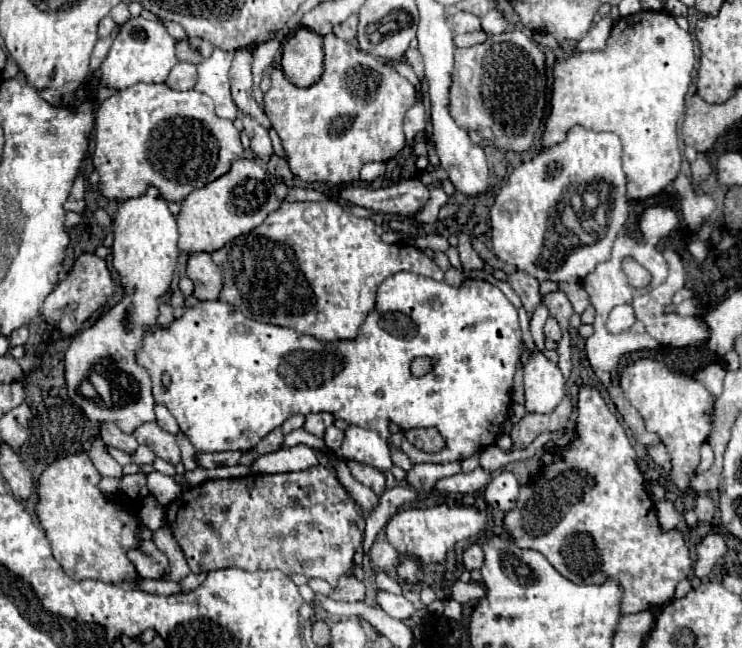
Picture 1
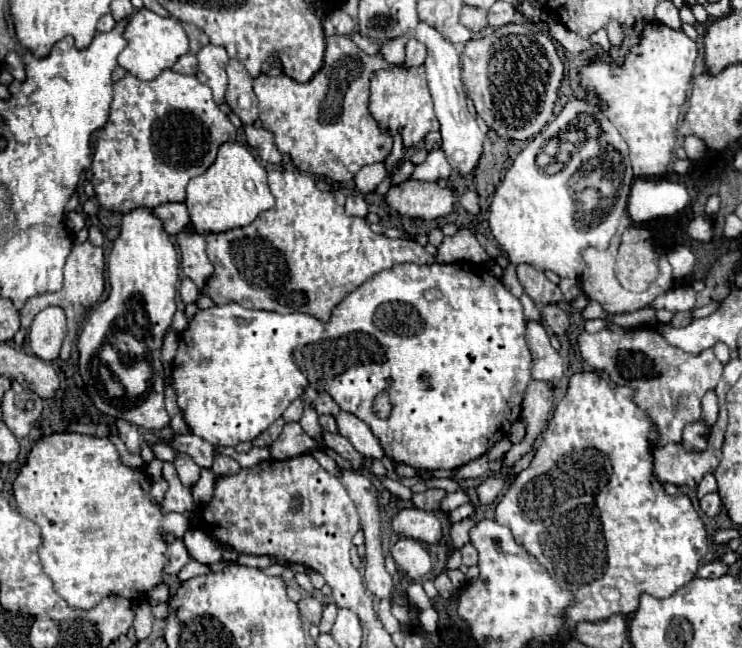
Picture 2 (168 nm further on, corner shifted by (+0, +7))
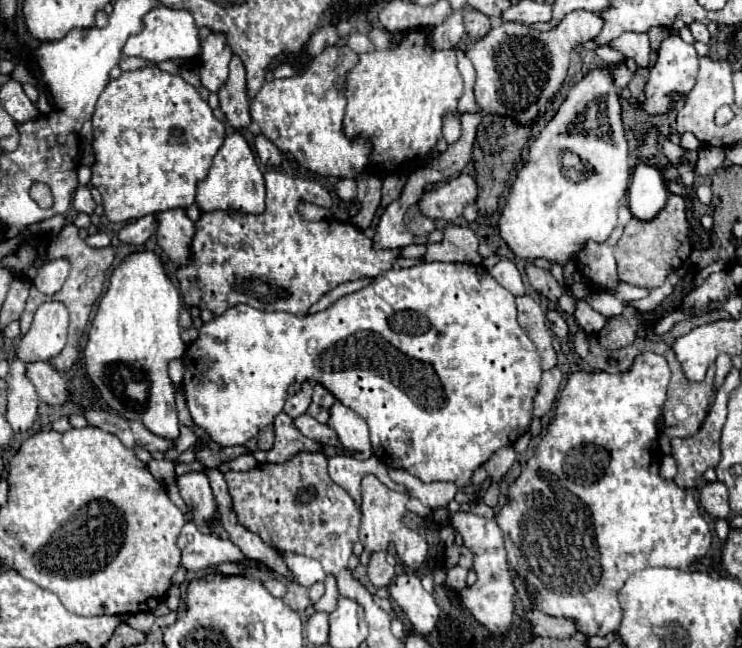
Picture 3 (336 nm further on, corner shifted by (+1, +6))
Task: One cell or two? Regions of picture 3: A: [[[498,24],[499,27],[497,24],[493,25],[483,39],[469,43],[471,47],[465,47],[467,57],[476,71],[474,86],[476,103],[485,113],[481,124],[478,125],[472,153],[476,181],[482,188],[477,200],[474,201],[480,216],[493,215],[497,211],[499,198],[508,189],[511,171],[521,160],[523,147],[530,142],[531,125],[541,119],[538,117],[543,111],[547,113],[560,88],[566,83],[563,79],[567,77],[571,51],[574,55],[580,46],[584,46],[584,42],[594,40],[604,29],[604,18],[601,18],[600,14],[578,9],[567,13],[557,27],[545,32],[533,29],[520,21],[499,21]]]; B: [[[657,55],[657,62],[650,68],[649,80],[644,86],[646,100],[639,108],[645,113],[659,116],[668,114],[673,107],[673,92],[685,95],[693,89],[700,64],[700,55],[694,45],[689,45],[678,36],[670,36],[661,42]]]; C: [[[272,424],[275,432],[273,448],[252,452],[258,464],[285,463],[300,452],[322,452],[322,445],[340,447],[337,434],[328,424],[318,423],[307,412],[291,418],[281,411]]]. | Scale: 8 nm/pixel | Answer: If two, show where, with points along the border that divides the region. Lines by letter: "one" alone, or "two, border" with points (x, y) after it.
A: two, border (485, 113), (491, 112), (505, 115), (521, 124), (530, 126)
B: one
C: two, border (293, 418), (293, 425), (301, 433), (322, 444)

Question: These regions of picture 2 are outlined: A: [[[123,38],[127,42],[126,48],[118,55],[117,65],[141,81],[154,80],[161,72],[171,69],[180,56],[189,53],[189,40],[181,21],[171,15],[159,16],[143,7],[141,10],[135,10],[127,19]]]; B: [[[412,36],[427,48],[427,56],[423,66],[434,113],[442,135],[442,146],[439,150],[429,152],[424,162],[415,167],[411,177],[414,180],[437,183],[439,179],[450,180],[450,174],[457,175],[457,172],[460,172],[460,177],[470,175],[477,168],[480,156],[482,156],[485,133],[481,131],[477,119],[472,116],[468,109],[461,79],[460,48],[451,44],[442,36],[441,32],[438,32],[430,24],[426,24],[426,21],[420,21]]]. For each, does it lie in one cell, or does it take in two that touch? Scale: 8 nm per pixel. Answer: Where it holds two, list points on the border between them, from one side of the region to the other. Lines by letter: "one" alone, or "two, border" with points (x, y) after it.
A: one
B: two, border (441, 148), (445, 160), (454, 173)

